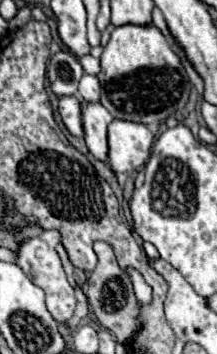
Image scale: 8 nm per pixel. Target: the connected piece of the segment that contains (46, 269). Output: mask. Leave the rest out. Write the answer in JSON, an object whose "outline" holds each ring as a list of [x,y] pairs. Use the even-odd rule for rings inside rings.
{"outline":[[[43,232],[41,236],[37,238],[31,238],[27,242],[23,242],[17,252],[19,252],[19,266],[21,270],[31,278],[33,284],[37,284],[39,288],[43,288],[45,292],[45,302],[47,302],[47,310],[51,312],[51,316],[57,320],[57,322],[67,322],[73,312],[75,312],[75,290],[71,288],[71,284],[67,282],[67,276],[61,268],[61,260],[55,252],[55,246],[61,242],[61,234],[59,232]]]}

